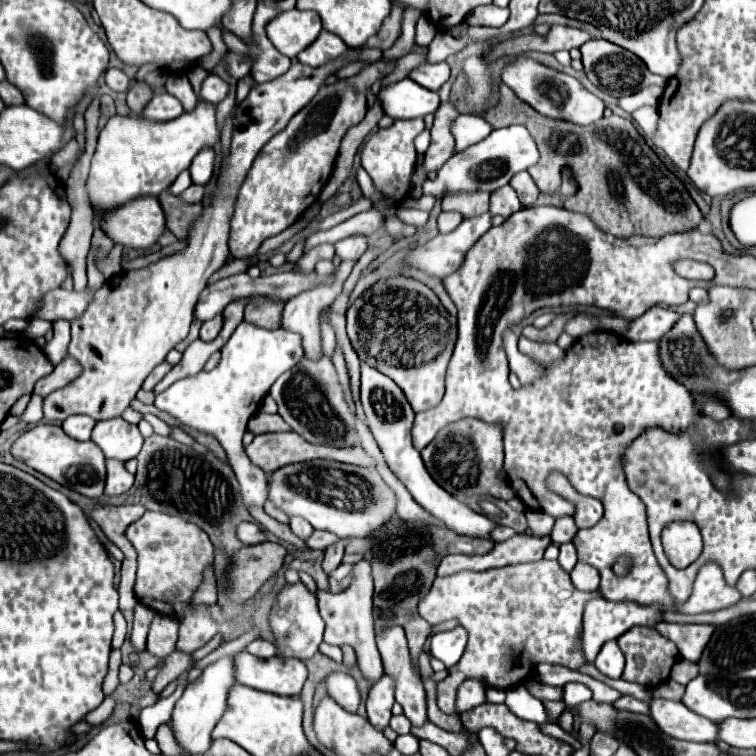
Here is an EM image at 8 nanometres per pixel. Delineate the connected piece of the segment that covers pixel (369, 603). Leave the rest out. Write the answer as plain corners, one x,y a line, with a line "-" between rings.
359,560
351,570
351,584
347,590
332,594
317,589
318,607
321,618
325,620
325,642
327,644
349,644
355,648
357,666
365,680
375,684
383,678
381,656
375,646
375,620
373,620
373,580
371,580
371,564
367,560

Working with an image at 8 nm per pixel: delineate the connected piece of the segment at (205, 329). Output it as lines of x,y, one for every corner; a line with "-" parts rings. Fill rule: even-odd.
219,314
219,316
215,316
215,318
211,318
211,320
207,320
207,322
203,322
203,326
201,326
201,340
213,340
217,334
219,334
219,330
223,328
223,314

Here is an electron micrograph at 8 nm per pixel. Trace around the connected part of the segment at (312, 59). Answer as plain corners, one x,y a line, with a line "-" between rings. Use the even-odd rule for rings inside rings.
323,30
317,40
305,48
297,58
299,62
307,64
307,66
313,66
313,68
319,68
323,64
329,64
331,60
337,60
341,56
347,54
347,44
337,36
337,34
331,34
327,30

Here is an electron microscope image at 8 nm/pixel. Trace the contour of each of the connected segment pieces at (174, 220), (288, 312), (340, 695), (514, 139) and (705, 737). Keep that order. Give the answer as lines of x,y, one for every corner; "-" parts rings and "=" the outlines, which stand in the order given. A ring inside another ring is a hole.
169,190
161,192
159,202
163,204
163,210
167,214
167,222
169,222
169,230
179,238
179,240
187,240
189,238
189,230
195,224
195,220
201,216
203,206
201,204
185,204
181,202
177,196
173,196
=
317,284
299,296
287,300
281,326
303,336
303,348
309,358
321,354
321,334
319,334
319,312
325,306
331,306
337,292
331,292
329,286
=
345,672
329,674
325,678
325,686
327,686
327,694
339,706
343,706
347,712
357,712
357,708
361,704
361,694
359,694
357,682
349,674
345,674
=
507,126
493,130
485,140
469,146
463,152
453,154
443,168
437,172
435,180
426,179
422,185
422,192
425,195
437,196
441,198
447,192
457,192
457,190
487,190
493,192
521,172
529,170
539,162
539,150
533,140
533,136
527,132
523,126
=
655,698
651,702
651,718
657,722
657,726
663,732
667,732
669,736
675,736
679,740
717,742
717,732
719,732
717,722
711,722
711,720
691,712
681,702

